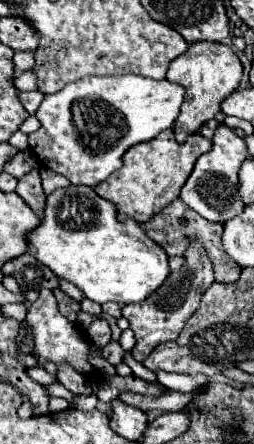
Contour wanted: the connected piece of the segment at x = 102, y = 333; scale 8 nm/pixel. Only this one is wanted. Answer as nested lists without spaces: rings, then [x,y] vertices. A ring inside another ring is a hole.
[[[102,318],[94,320],[94,322],[90,324],[90,328],[88,328],[88,338],[90,338],[96,346],[104,348],[104,346],[110,342],[110,338],[112,338],[112,330],[110,330],[108,322],[102,320]]]

